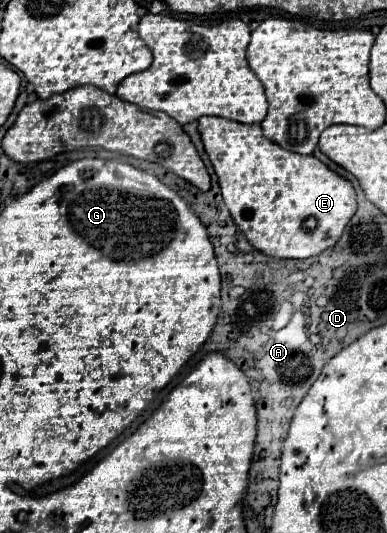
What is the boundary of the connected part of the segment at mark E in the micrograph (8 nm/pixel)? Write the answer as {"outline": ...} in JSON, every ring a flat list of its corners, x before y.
{"outline":[[200,117,198,131,218,175,224,203,252,247,264,255,282,259,306,259,334,247,344,227,356,213,356,191,348,179,328,169,314,155,300,155,270,141,262,135,260,125,244,125,222,117]]}

